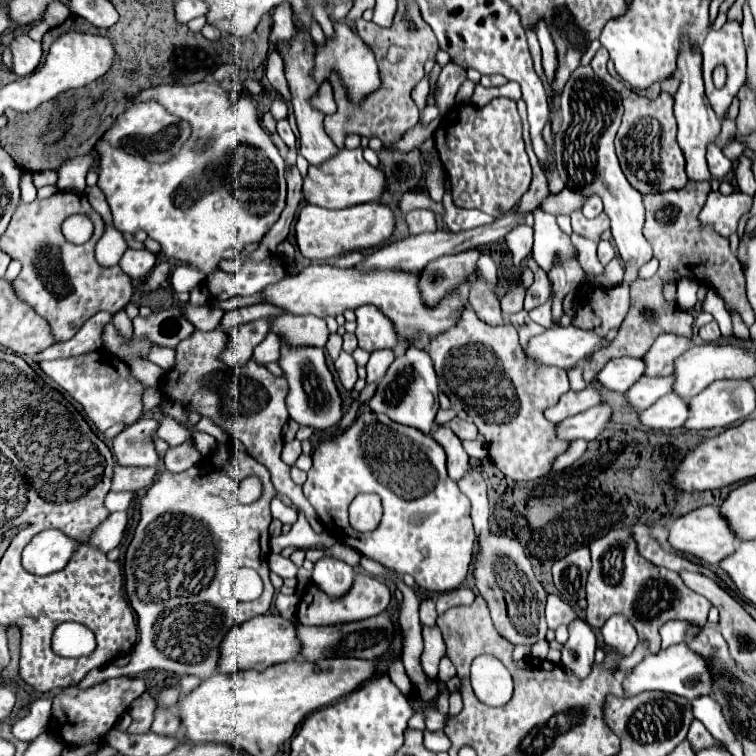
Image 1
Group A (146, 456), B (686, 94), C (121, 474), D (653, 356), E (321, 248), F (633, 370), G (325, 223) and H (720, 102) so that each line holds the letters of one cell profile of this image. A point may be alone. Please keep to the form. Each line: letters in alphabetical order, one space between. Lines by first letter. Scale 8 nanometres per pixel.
A
B
C
D
E G
F
H

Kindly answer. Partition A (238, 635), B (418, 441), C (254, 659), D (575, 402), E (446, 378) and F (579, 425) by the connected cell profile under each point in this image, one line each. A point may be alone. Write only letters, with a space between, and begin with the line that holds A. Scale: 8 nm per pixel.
A C
B
D
E
F

